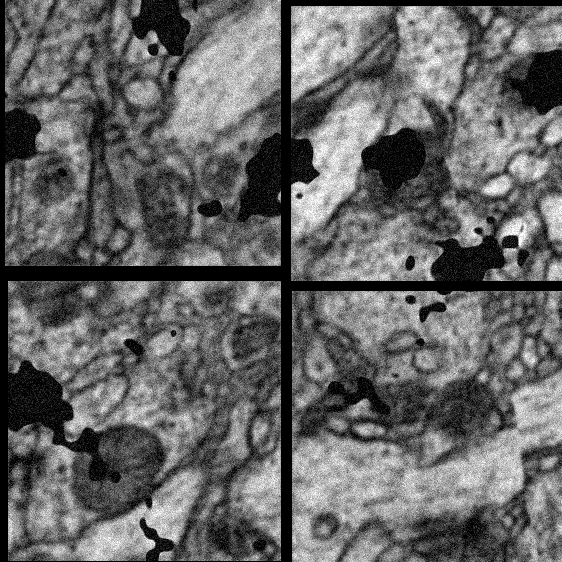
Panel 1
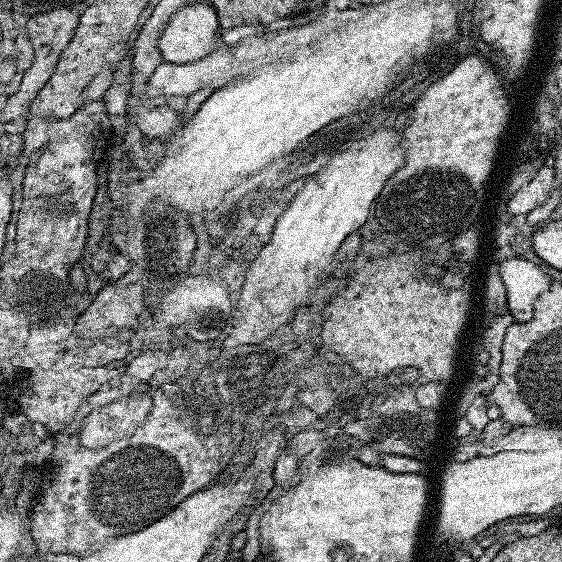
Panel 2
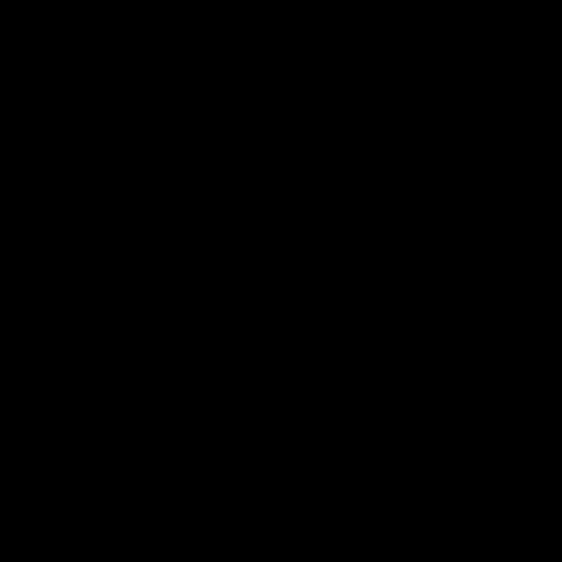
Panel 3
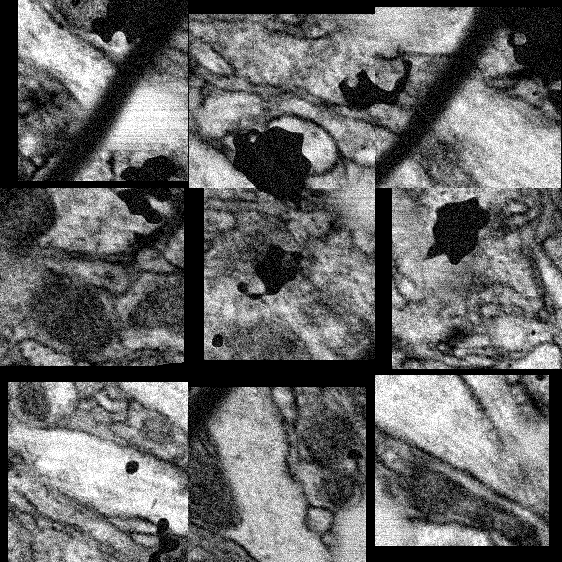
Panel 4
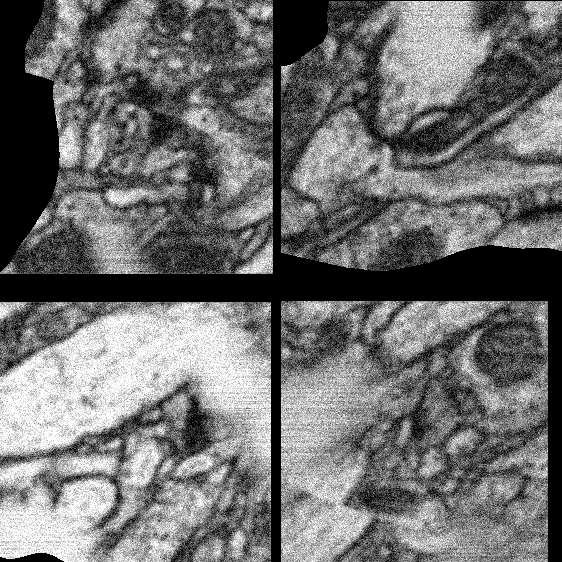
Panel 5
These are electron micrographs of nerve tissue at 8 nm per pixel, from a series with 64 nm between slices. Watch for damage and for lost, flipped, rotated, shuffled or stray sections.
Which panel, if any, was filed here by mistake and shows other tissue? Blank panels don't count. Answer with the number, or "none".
none

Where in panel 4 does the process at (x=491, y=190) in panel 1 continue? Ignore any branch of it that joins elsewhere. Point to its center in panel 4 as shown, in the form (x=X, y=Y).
(x=556, y=286)

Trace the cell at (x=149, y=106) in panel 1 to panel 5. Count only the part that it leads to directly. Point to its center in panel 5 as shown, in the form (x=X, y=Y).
(x=138, y=466)

